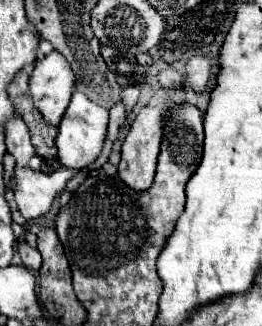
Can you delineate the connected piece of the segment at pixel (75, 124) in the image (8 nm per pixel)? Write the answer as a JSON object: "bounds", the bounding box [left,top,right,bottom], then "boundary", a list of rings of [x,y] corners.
{"bounds":[55,90,109,169],"boundary":[[[75,90],[71,103],[59,123],[59,135],[55,139],[59,163],[71,169],[89,167],[103,149],[103,141],[107,137],[107,125],[109,125],[109,111],[105,107],[99,107],[99,103],[93,103],[83,93]]]}

